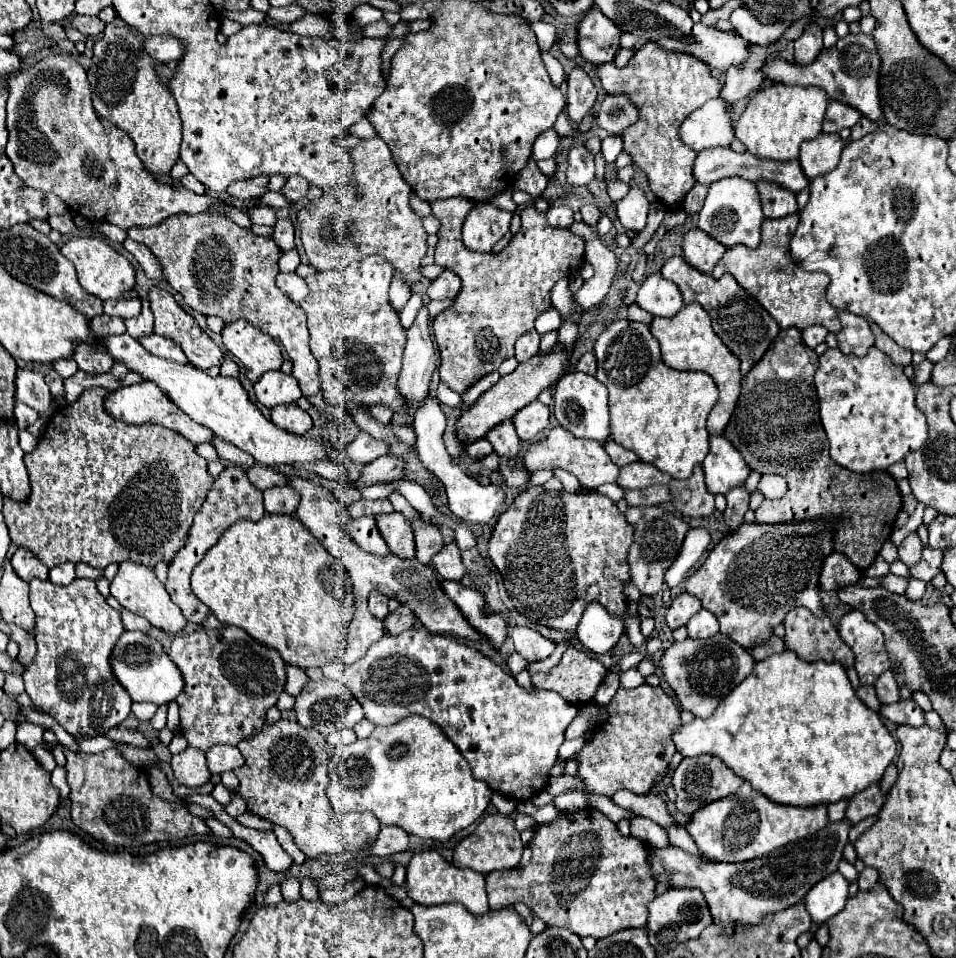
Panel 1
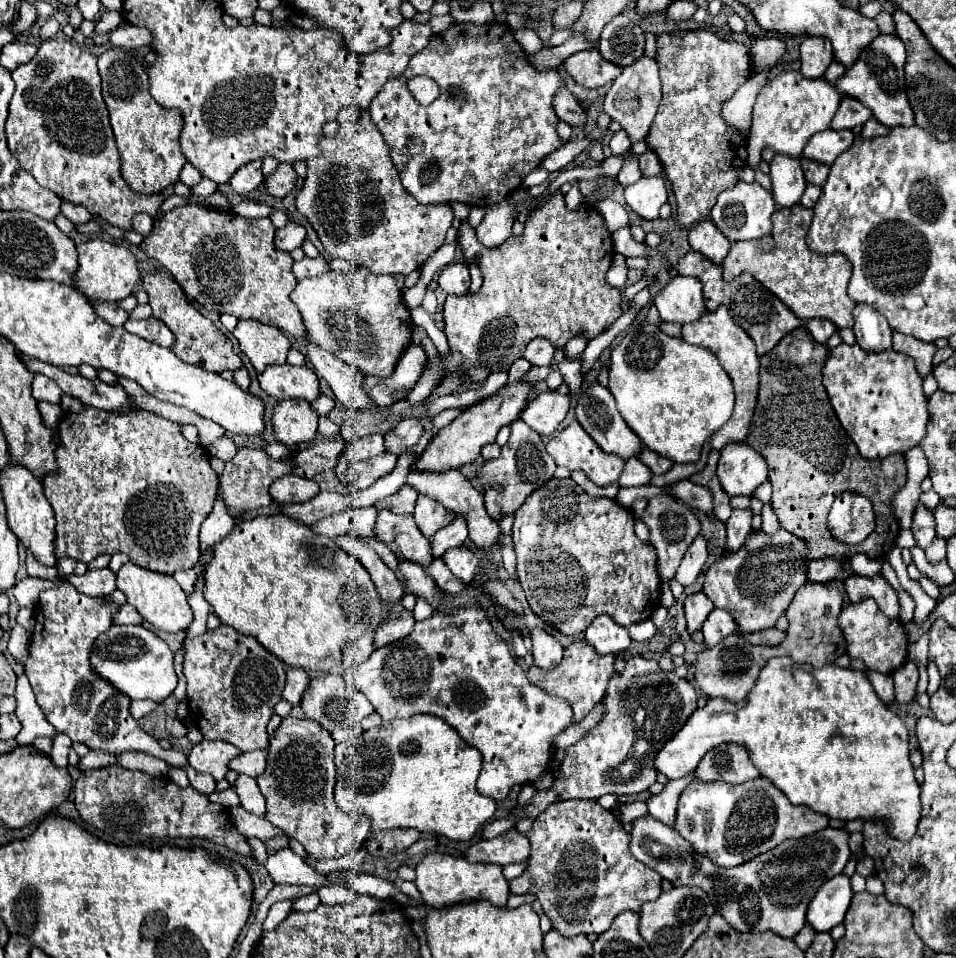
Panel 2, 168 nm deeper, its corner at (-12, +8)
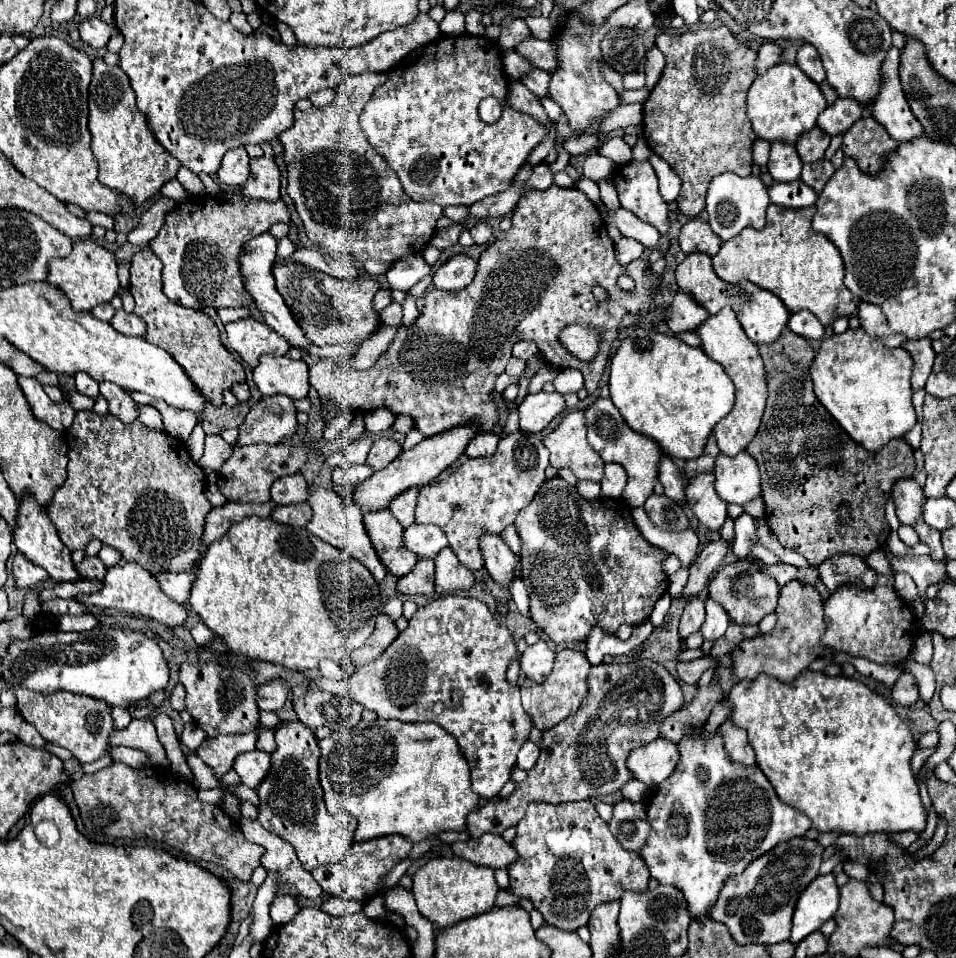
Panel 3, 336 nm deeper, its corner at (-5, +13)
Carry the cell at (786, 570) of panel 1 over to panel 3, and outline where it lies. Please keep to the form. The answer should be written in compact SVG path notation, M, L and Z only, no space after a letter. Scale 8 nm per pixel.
M742 558L734 564L726 564L710 582L708 582L708 598L716 600L724 606L730 620L744 626L744 624L758 624L766 614L774 612L778 600L778 582L768 576L758 560Z

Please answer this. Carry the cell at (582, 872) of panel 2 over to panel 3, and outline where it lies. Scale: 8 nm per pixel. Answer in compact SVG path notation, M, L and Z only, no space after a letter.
M590 800L566 802L566 804L530 804L526 816L516 826L516 838L512 846L518 852L518 860L508 866L510 892L530 898L534 908L542 912L544 920L560 930L578 930L586 926L592 910L598 904L620 900L624 892L646 892L650 872L646 862L636 854L622 848L608 824L598 816Z

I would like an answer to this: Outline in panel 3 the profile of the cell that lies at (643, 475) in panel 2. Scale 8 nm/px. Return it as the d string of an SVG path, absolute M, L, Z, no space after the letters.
M614 462L606 464L604 478L602 478L602 498L618 500L622 496L626 480L628 480L628 474L620 464L614 464Z

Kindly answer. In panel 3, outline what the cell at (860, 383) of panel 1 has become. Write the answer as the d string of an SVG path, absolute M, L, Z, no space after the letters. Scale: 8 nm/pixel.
M862 328L824 338L810 366L818 400L850 438L868 452L876 452L888 440L902 438L914 428L916 412L912 406L910 372L912 356L904 348L884 348L878 338L868 336Z

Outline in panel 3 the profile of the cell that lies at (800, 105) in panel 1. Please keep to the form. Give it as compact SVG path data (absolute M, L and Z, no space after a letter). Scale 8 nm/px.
M776 64L766 74L758 76L748 90L748 118L752 130L768 142L796 144L802 132L816 126L818 114L826 108L826 100L818 88L796 64Z

